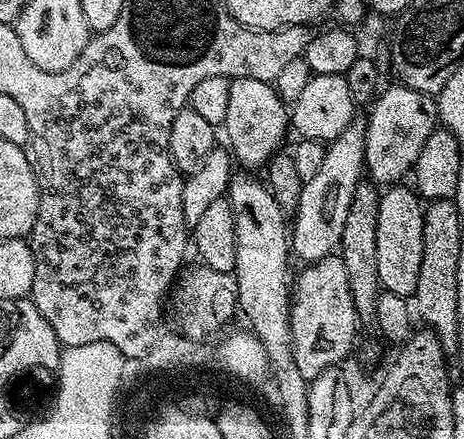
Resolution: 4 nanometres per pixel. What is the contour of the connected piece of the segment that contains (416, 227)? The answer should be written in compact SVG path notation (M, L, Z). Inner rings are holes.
M389 185L381 191L375 258L379 264L379 281L384 290L406 297L412 297L415 293L415 285L419 285L419 264L423 262L424 216L423 200L412 186Z

